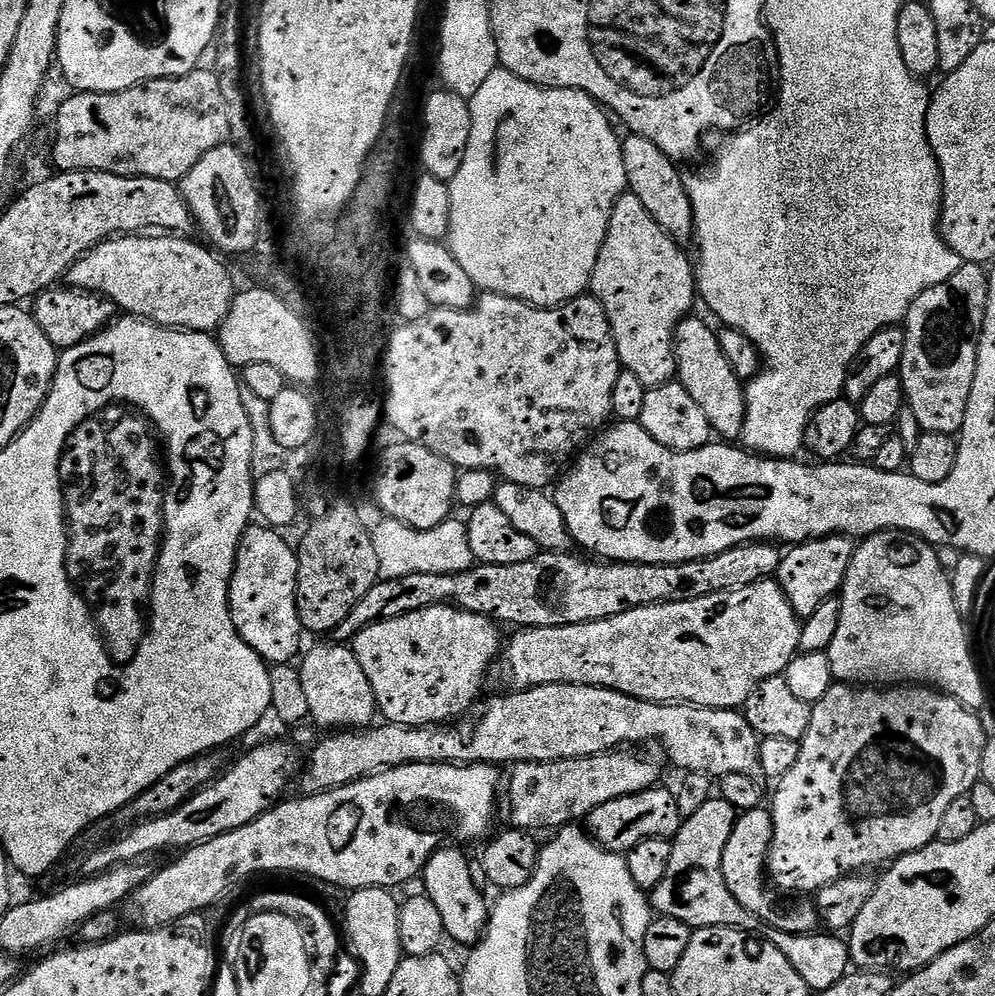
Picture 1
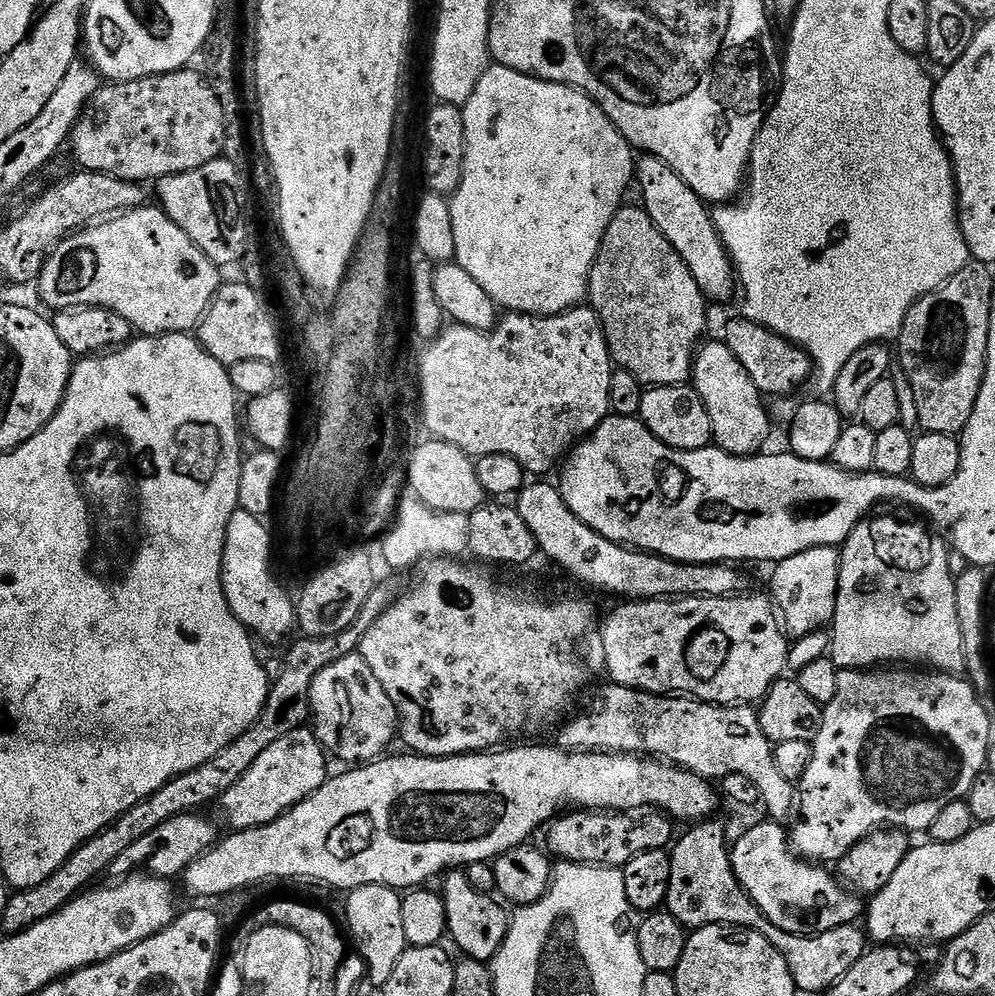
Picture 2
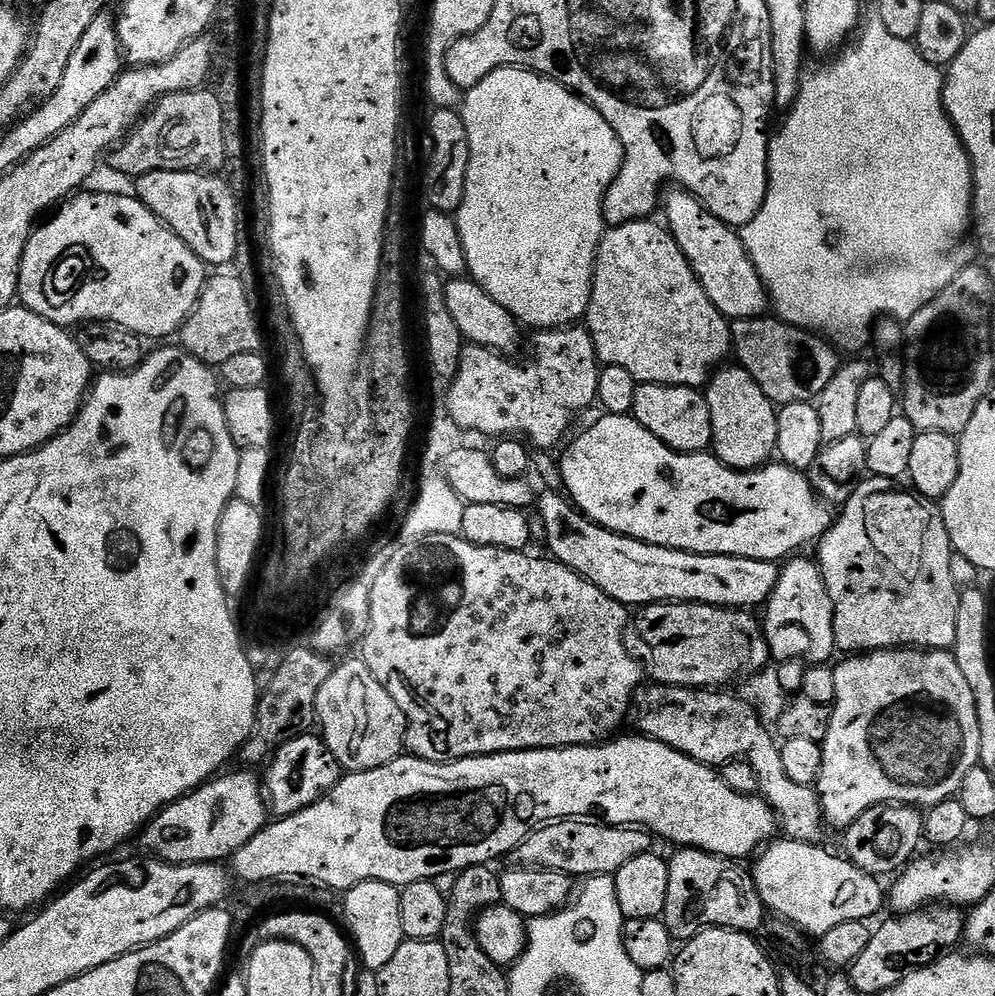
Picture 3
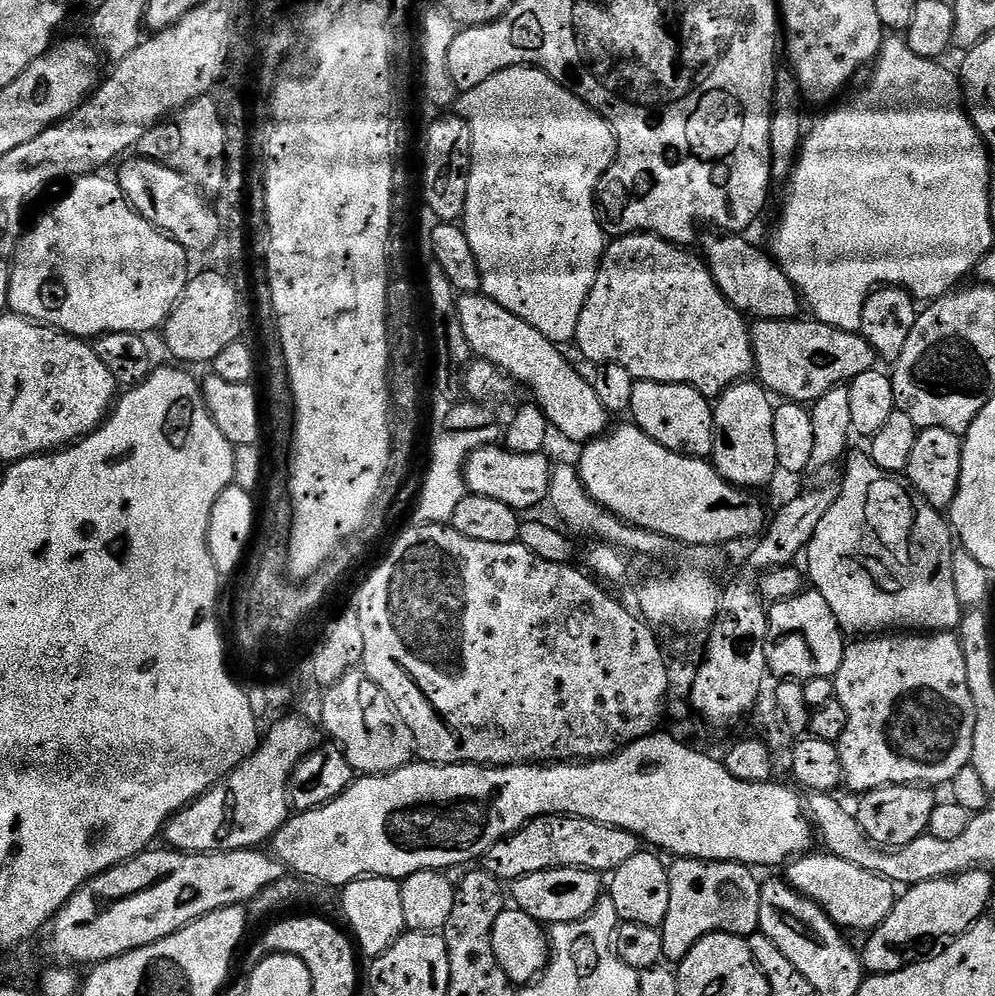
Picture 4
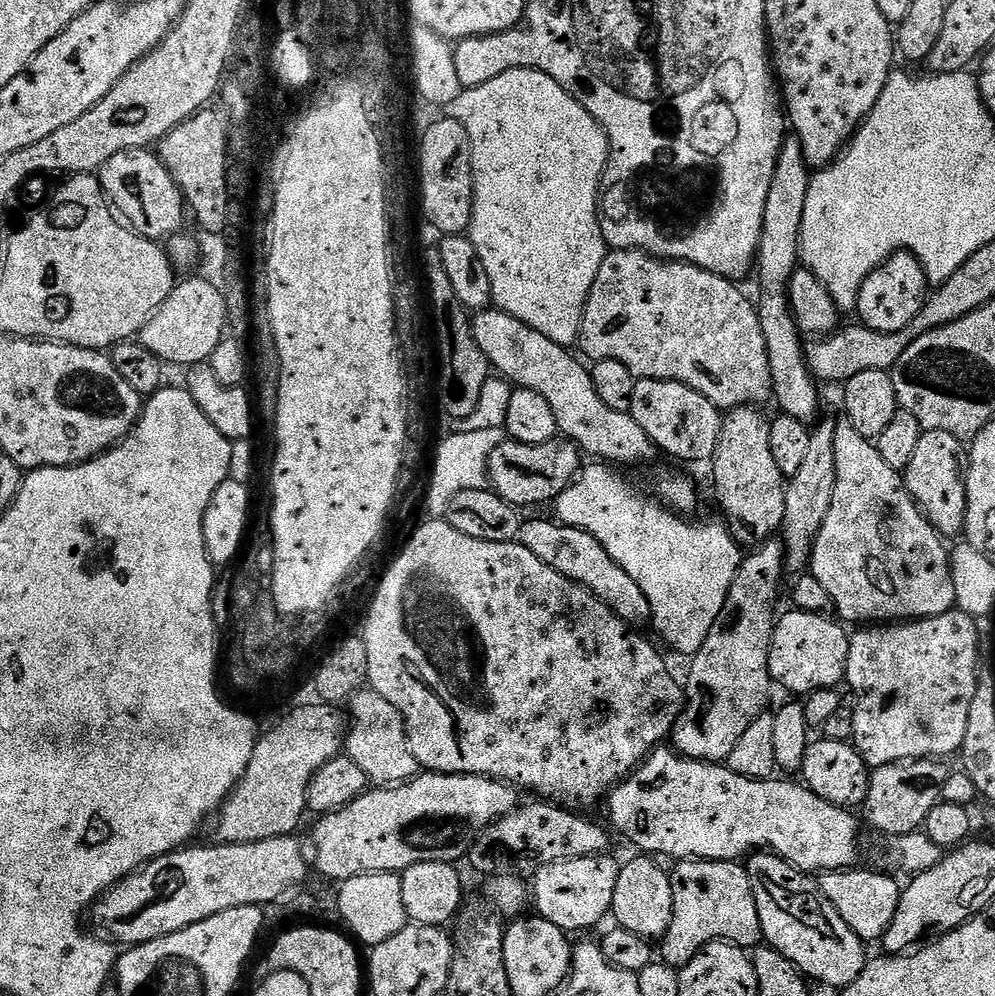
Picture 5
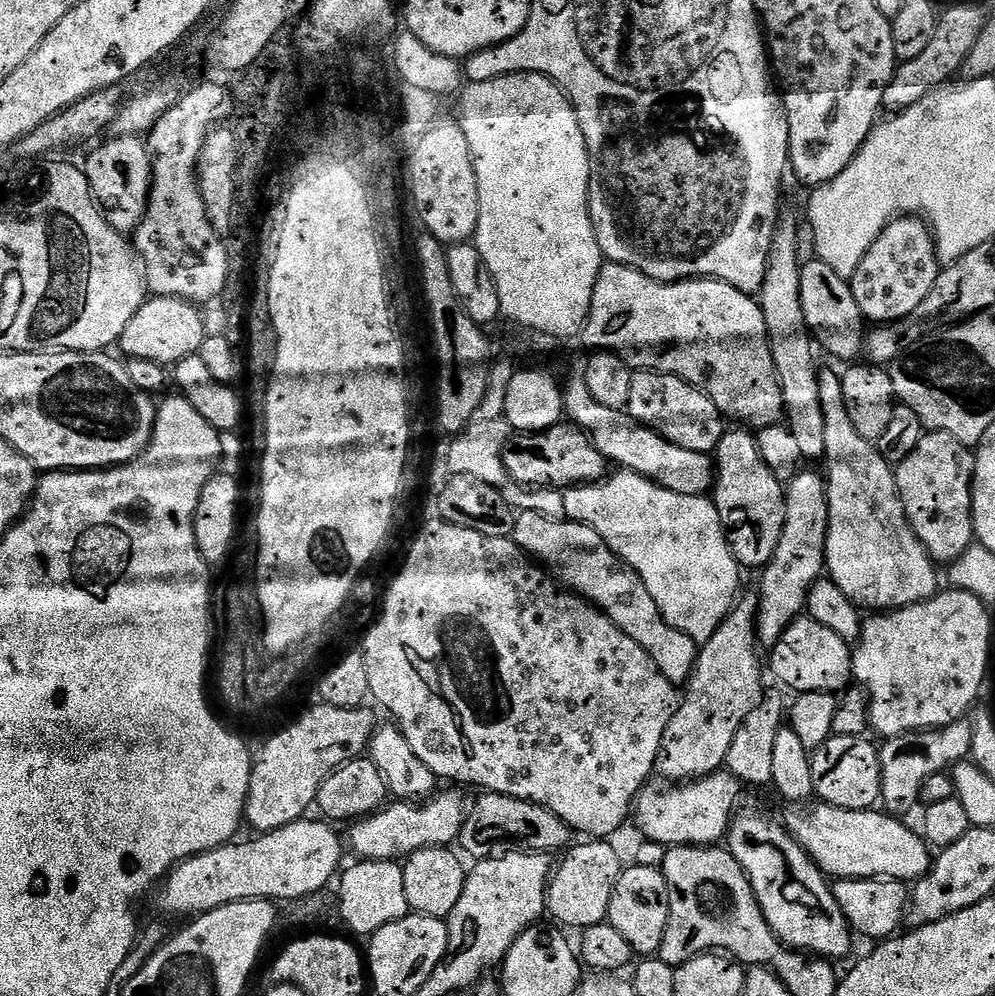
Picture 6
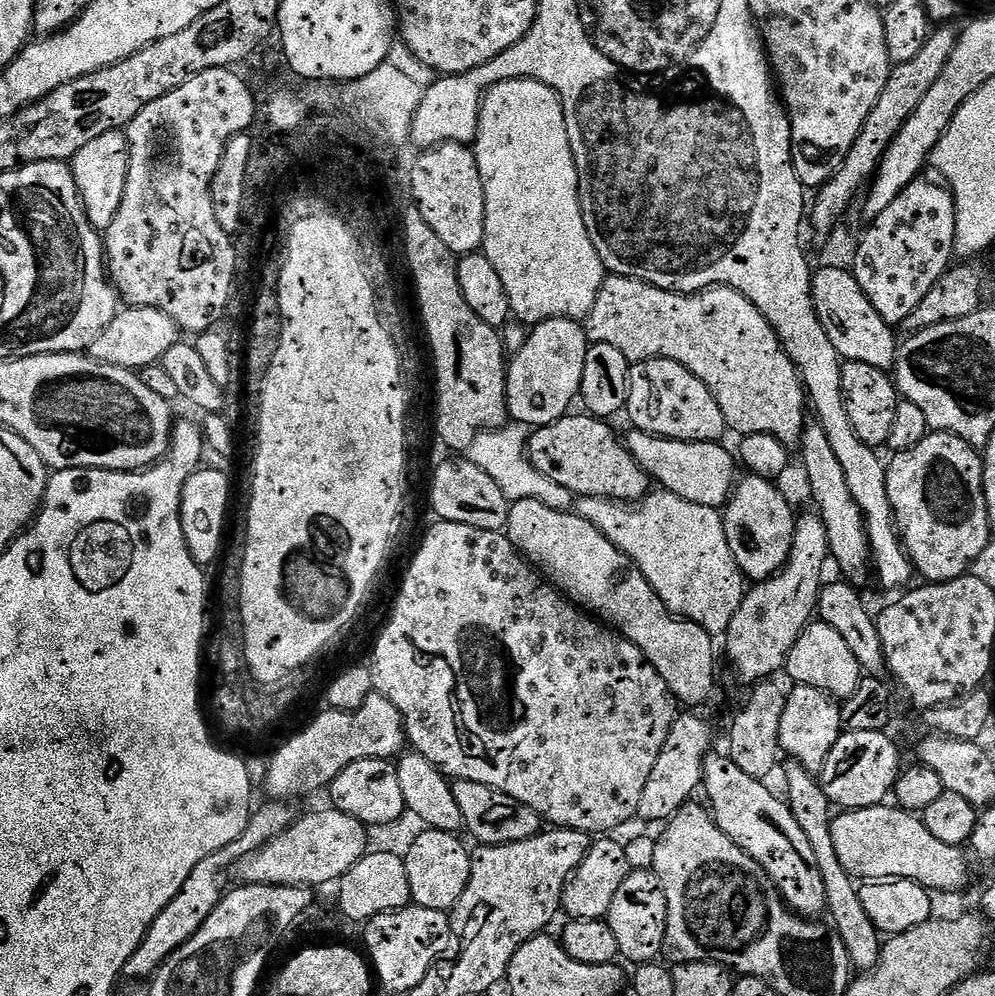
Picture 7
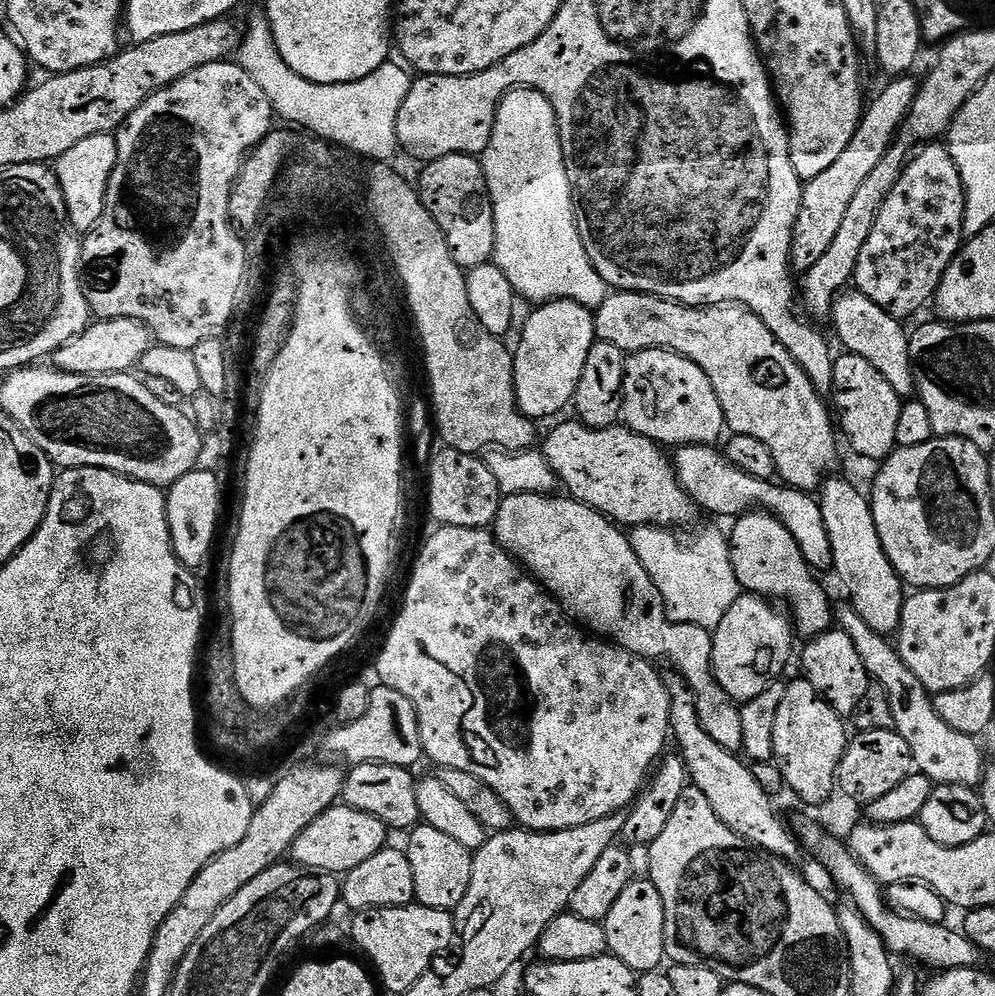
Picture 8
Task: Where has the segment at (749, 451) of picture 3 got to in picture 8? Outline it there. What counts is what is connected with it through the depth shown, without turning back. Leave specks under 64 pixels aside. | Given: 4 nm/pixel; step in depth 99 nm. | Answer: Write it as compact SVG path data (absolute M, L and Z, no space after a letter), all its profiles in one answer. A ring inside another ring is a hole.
M749 510L733 524L736 525L730 531L732 565L741 589L776 602L785 600L789 604L787 607L795 631L799 635L801 632L804 638L820 636L829 631L834 624L834 604L828 601L823 586L815 580L817 577L813 569L802 558L802 550L798 542L794 542L794 534L790 534L782 522L763 510Z

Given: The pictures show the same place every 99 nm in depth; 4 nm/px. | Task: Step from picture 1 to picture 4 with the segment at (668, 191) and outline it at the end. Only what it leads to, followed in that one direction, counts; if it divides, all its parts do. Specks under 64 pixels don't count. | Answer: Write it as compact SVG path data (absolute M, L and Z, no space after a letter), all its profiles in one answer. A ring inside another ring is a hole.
M712 234L705 242L702 260L718 290L739 312L756 320L797 319L802 309L800 293L767 251L759 252L744 238L740 234Z

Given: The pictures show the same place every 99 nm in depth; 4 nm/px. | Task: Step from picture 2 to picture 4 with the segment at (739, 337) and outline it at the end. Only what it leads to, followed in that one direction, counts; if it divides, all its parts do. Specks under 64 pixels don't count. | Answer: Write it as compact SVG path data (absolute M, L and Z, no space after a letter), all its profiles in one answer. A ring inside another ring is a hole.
M815 318L804 319L756 320L751 325L752 353L756 363L754 372L759 383L763 384L769 393L775 394L777 397L780 395L780 398L785 401L808 406L818 398L822 398L822 394L826 394L830 389L847 386L852 383L854 378L858 378L858 374L866 374L866 370L877 367L876 352L870 346L870 342L866 342L866 338L859 332L838 330Z

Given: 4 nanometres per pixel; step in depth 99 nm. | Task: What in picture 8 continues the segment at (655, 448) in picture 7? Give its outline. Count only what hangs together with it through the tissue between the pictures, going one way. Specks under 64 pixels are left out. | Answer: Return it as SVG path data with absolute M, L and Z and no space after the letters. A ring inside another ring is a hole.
M685 444L674 452L674 467L680 485L690 494L697 509L713 512L716 516L732 516L739 518L749 510L763 509L769 516L776 517L790 534L794 534L794 542L802 550L802 558L808 567L817 573L832 568L832 551L830 550L830 534L826 534L822 522L820 501L813 493L803 492L797 488L789 488L783 482L759 480L742 470L738 470L728 461L728 457L716 446Z

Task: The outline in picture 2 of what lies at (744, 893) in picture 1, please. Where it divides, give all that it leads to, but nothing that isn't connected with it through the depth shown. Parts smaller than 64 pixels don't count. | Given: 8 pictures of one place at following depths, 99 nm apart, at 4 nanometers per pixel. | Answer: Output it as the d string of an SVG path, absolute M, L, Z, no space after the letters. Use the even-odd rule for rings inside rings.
M764 818L764 821L761 824L756 824L753 828L748 828L740 837L736 840L736 845L733 843L730 848L730 855L732 857L732 869L734 874L738 878L738 882L746 890L746 894L749 898L753 900L754 903L758 906L758 910L763 916L766 917L773 923L774 926L779 928L784 932L789 932L792 935L796 936L814 936L818 935L820 932L834 930L835 927L842 927L844 924L855 925L857 921L861 919L862 913L865 911L866 904L863 899L855 891L849 890L835 875L832 876L828 873L829 869L827 867L821 866L815 862L809 862L796 855L795 851L790 850L790 836L789 833L784 828L783 823L777 822L771 818Z

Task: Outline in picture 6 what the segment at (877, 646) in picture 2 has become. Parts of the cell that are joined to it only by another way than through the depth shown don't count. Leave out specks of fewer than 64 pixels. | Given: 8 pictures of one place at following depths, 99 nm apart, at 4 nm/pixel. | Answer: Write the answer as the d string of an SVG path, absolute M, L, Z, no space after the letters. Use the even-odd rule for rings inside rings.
M821 371L820 393L822 394L822 415L826 421L826 450L823 463L828 464L826 483L828 486L828 537L824 562L827 575L836 583L838 590L846 594L861 609L895 610L908 608L936 595L937 565L932 556L922 546L914 534L900 500L900 491L896 485L893 465L882 458L879 447L873 441L862 438L850 422L850 413L846 411L846 398L842 394L841 373Z

